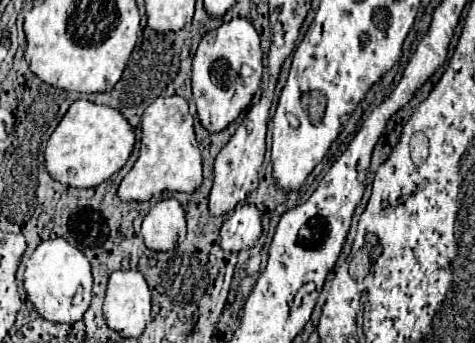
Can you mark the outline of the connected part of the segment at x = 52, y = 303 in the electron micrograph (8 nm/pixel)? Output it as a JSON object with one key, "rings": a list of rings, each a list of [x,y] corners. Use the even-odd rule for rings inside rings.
{"rings":[[[51,238],[37,246],[25,264],[25,292],[41,318],[49,322],[73,324],[83,318],[91,304],[91,266],[81,250],[63,238]]]}

